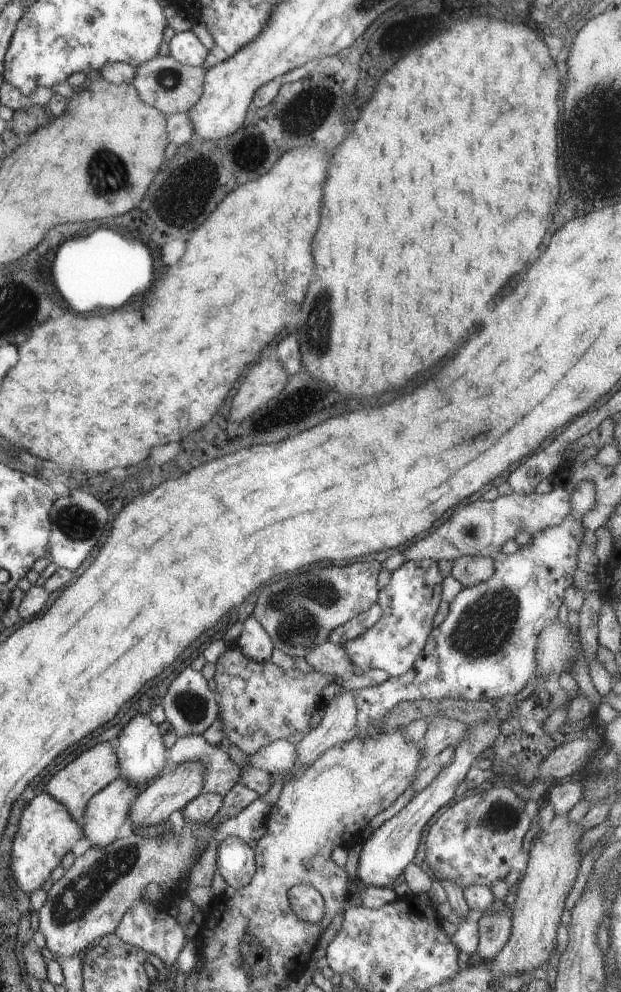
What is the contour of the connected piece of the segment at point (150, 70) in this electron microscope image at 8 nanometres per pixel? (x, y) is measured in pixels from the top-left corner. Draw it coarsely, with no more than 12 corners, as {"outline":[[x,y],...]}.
{"outline":[[159,53],[135,67],[142,102],[165,114],[201,99],[205,70]]}

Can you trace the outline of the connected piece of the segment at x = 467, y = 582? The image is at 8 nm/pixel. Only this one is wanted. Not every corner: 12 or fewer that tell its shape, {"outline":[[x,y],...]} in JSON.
{"outline":[[464,555],[451,576],[464,587],[489,579],[493,557]]}

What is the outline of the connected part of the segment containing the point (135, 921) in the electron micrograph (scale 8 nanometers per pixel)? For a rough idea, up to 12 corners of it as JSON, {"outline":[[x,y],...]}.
{"outline":[[157,903],[127,910],[115,933],[171,968],[186,929]]}

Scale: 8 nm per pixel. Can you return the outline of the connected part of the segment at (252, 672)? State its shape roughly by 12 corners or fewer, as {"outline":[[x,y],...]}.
{"outline":[[215,662],[222,730],[252,754],[310,732],[328,673]]}

